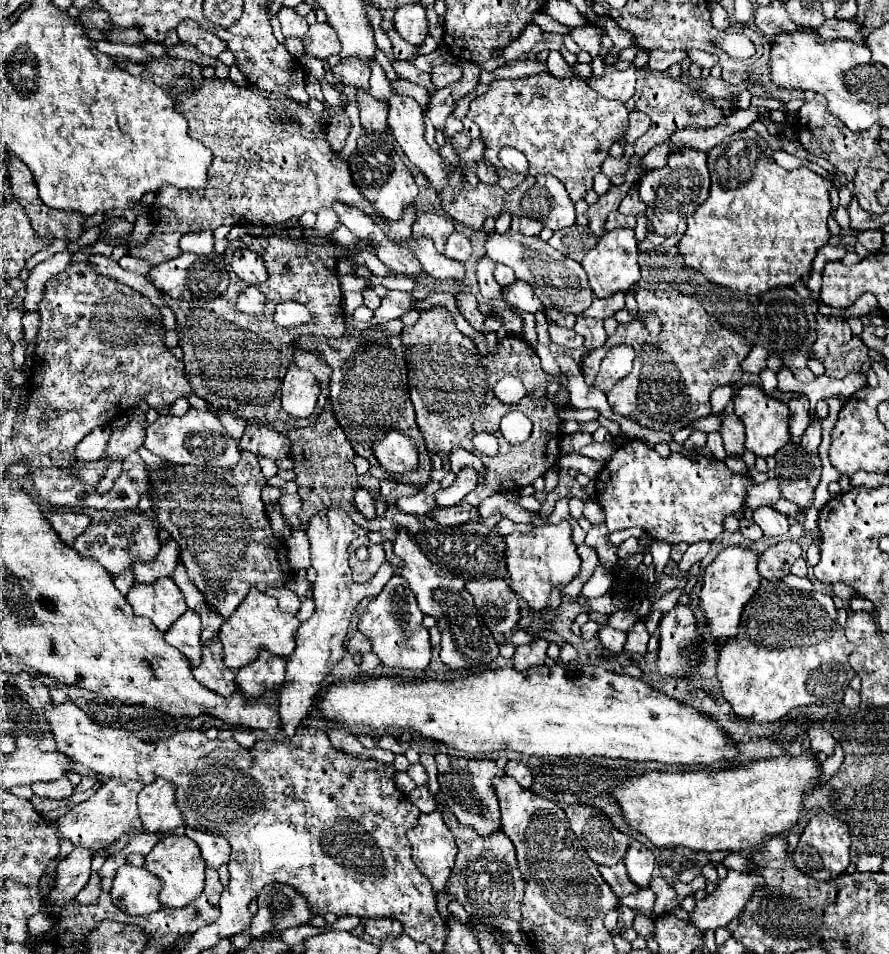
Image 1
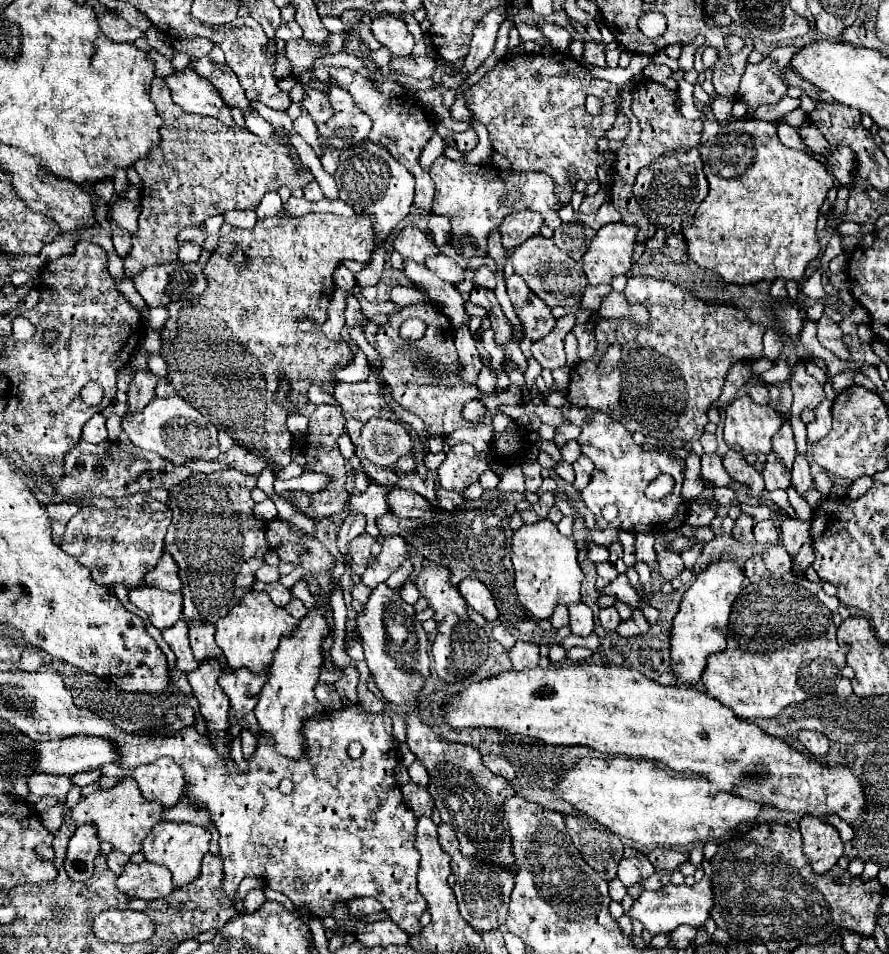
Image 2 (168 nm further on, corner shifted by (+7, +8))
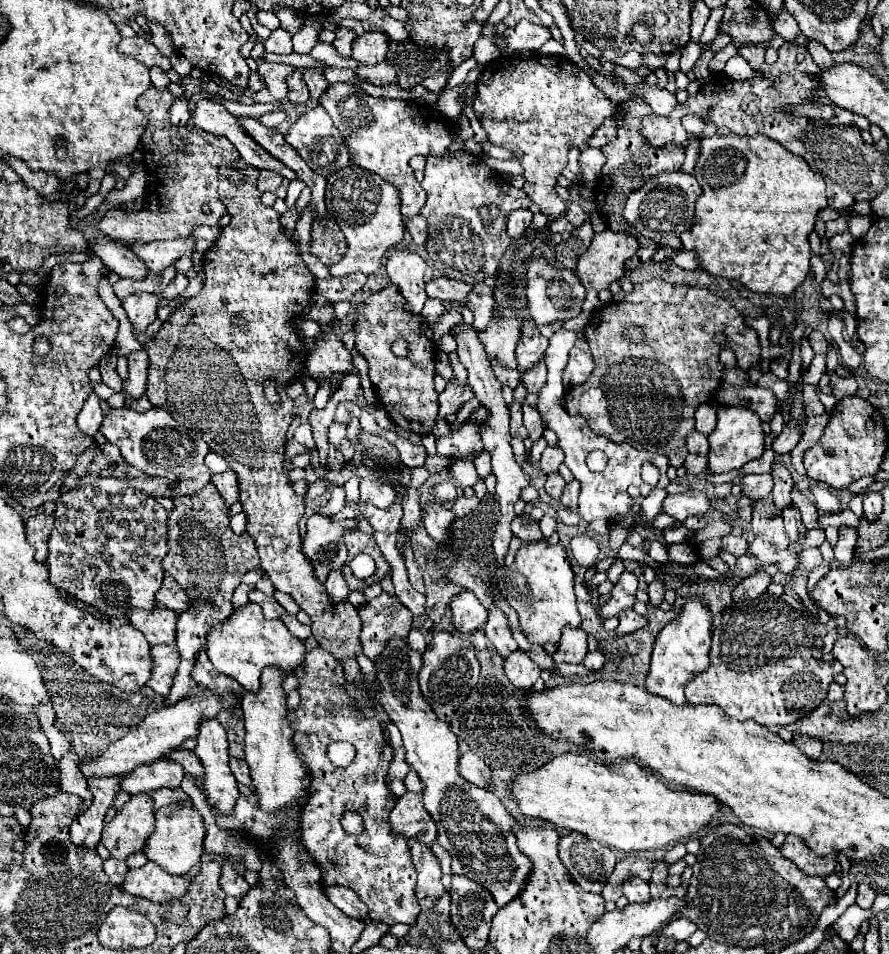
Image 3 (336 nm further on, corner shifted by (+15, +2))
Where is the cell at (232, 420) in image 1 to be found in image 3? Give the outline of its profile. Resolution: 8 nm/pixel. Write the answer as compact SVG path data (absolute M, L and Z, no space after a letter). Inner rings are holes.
M209 451L209 453L207 453L205 465L207 465L213 473L223 473L223 471L227 469L227 461L225 461L221 455L217 455L215 451Z

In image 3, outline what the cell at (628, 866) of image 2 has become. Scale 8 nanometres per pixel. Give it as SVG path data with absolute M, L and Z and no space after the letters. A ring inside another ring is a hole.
M633 877L629 881L623 883L623 895L631 901L631 903L643 903L643 901L649 901L651 895L649 895L649 883L639 879L639 877Z

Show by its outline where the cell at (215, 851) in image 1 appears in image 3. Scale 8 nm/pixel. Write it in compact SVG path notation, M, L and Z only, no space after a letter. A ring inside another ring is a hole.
M159 789L159 791L153 791L151 793L151 797L153 797L153 807L155 807L155 811L157 809L161 809L161 807L165 807L165 805L169 805L171 801L187 801L189 797L181 791L181 789Z

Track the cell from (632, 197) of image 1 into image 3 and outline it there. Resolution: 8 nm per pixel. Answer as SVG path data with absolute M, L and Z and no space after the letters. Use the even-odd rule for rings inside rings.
M635 95L615 107L615 121L617 121L617 137L603 147L603 153L607 157L601 179L603 179L603 191L597 195L597 205L607 221L607 227L611 231L629 231L631 225L623 219L623 205L631 191L637 191L645 181L649 181L653 175L661 171L677 171L683 165L685 149L681 145L665 145L665 147L653 147L645 137L641 137L641 121L651 113L649 103Z

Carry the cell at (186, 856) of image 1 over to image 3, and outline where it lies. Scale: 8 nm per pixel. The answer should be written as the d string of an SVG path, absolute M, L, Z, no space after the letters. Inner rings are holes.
M191 801L189 805L181 803L181 805L167 805L161 807L155 813L155 831L153 835L149 835L149 839L145 841L143 853L149 861L161 865L167 873L171 875L185 875L195 863L201 861L203 855L203 837L205 837L205 827L203 827L203 817L197 813L197 809L193 809Z

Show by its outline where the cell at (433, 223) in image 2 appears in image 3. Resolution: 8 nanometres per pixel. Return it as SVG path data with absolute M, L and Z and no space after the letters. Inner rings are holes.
M417 215L417 217L409 219L409 221L405 221L405 225L407 225L407 229L409 229L409 233L411 233L413 241L415 241L419 247L423 247L423 245L425 245L425 241L429 239L429 231L427 231L425 217Z

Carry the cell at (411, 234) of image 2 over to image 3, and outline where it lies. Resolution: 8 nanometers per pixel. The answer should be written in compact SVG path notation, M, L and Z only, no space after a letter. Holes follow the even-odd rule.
M393 249L385 263L387 275L393 285L399 287L401 295L407 301L407 309L411 313L421 313L423 303L427 301L425 284L432 279L432 269L425 259L407 249Z

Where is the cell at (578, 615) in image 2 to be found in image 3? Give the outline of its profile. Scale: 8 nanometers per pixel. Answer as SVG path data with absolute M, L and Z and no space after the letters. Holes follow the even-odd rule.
M565 625L557 651L553 653L555 663L581 663L587 653L587 633L581 627Z

